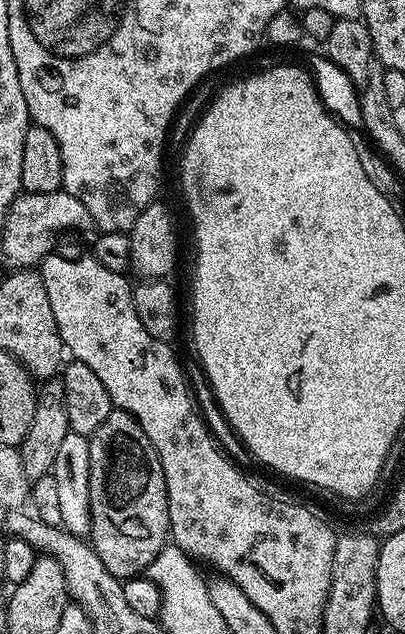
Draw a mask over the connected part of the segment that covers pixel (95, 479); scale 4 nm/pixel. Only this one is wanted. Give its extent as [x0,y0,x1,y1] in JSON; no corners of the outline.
[86,408,170,579]

